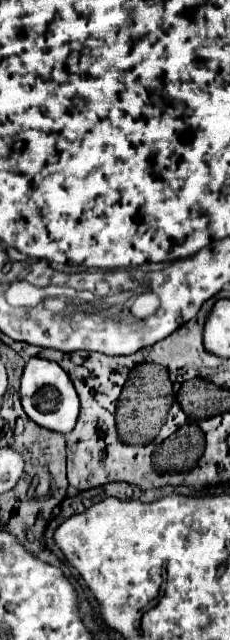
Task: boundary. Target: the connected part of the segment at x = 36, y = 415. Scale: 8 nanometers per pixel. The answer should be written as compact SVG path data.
M39 357L29 359L23 369L19 397L21 397L21 405L25 413L37 425L51 429L51 431L59 431L59 433L69 433L75 427L77 415L79 415L79 397L77 397L77 391L71 379L65 375L65 371L55 361L47 361Z

